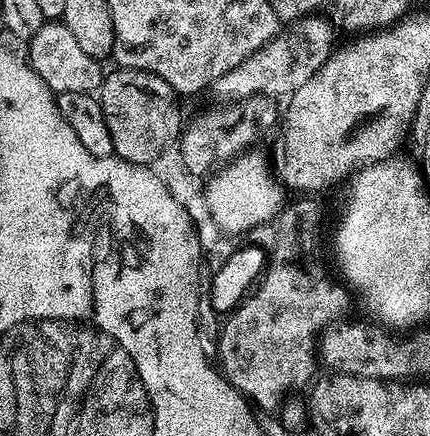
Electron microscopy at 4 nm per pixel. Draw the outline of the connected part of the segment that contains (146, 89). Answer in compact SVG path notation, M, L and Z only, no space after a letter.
M120 66L114 69L102 79L99 89L103 118L107 118L107 130L111 130L113 155L132 164L152 165L152 160L159 159L169 143L182 135L178 93L163 78L150 72Z

